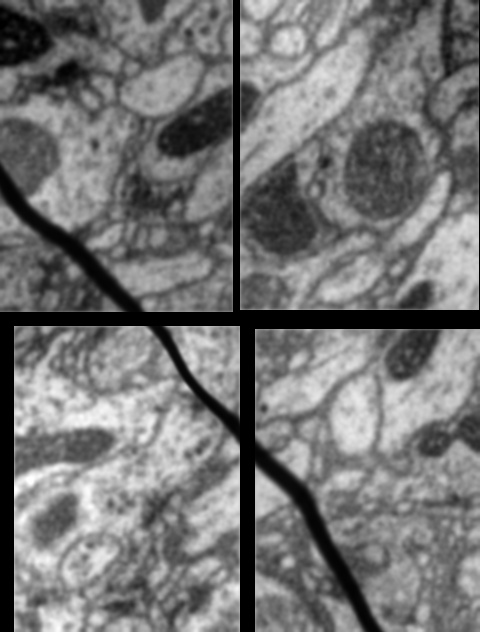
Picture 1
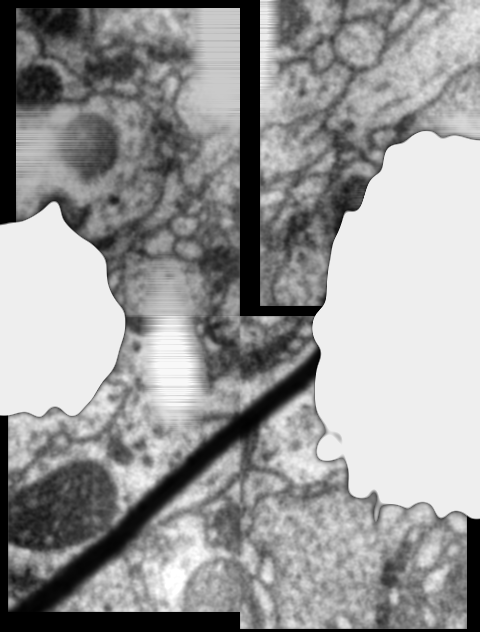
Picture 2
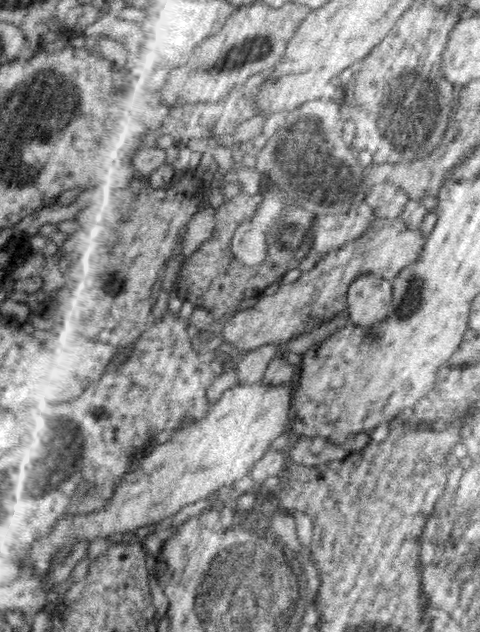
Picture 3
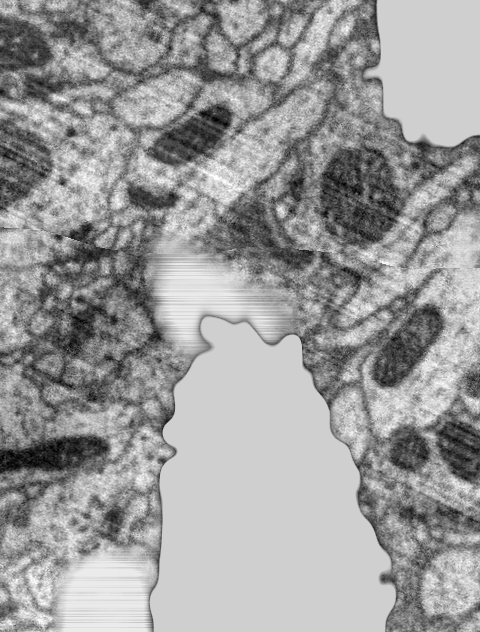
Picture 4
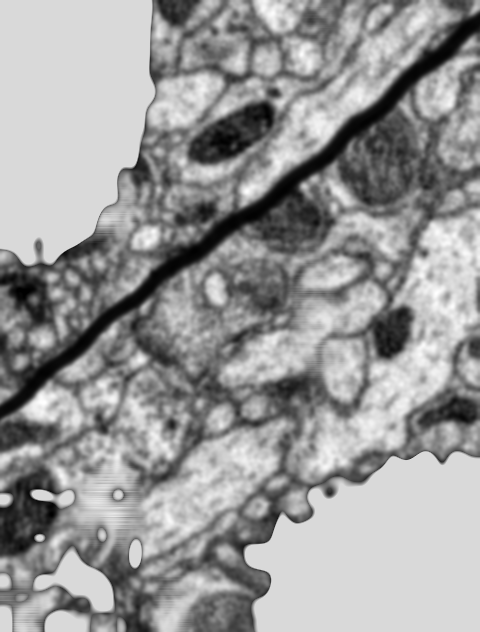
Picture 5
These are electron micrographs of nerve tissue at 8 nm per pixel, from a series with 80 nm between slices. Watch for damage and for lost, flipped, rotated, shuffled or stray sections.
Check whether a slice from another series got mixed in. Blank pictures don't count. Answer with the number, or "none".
none

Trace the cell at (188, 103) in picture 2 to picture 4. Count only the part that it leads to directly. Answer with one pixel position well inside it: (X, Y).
(154, 102)

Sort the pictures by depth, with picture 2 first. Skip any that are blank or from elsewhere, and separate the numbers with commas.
2, 3, 5, 1, 4

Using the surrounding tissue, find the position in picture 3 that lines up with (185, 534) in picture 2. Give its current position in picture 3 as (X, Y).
(201, 524)

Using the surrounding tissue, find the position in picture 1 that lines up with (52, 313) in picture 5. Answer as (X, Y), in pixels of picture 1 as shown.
(52, 283)

